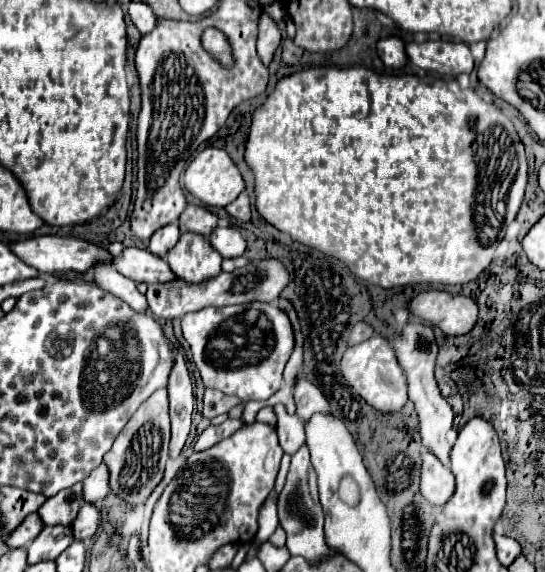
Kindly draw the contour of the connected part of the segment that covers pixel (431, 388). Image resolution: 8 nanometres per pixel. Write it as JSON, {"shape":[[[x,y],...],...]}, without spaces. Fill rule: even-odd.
{"shape":[[[407,323],[401,329],[401,335],[397,339],[393,339],[393,349],[397,353],[397,359],[401,363],[401,367],[407,373],[407,383],[409,383],[409,399],[415,403],[417,415],[419,415],[419,425],[421,425],[421,439],[423,439],[423,447],[427,451],[431,451],[443,465],[449,467],[449,453],[451,453],[451,445],[447,441],[447,431],[453,425],[453,409],[451,405],[441,397],[439,387],[435,383],[433,377],[433,369],[435,369],[435,357],[437,357],[437,343],[435,343],[435,335],[433,329],[425,323]]]}

